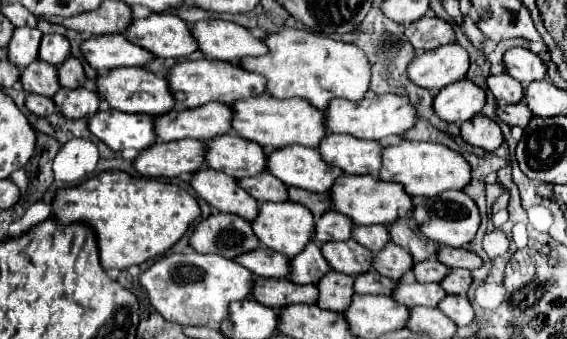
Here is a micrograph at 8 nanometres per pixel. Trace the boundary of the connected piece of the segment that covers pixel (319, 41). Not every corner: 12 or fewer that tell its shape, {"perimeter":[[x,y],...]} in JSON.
{"perimeter":[[298,28],[262,42],[238,66],[266,78],[272,98],[368,92],[370,64],[354,44]]}

